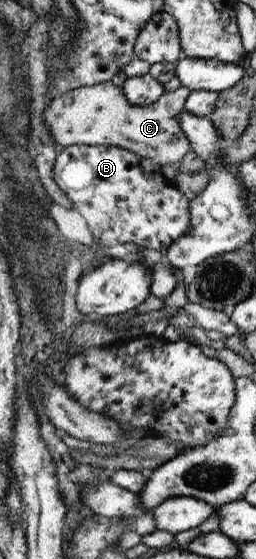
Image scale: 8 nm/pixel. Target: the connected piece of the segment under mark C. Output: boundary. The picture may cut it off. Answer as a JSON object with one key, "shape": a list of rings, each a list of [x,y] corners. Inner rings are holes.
{"shape":[[[101,82],[81,86],[57,94],[43,109],[47,132],[59,147],[69,145],[109,145],[127,149],[139,157],[147,157],[161,166],[177,163],[190,150],[189,141],[179,127],[177,115],[184,111],[184,101],[190,90],[179,86],[164,92],[147,106],[131,105],[125,100],[121,86]]]}

